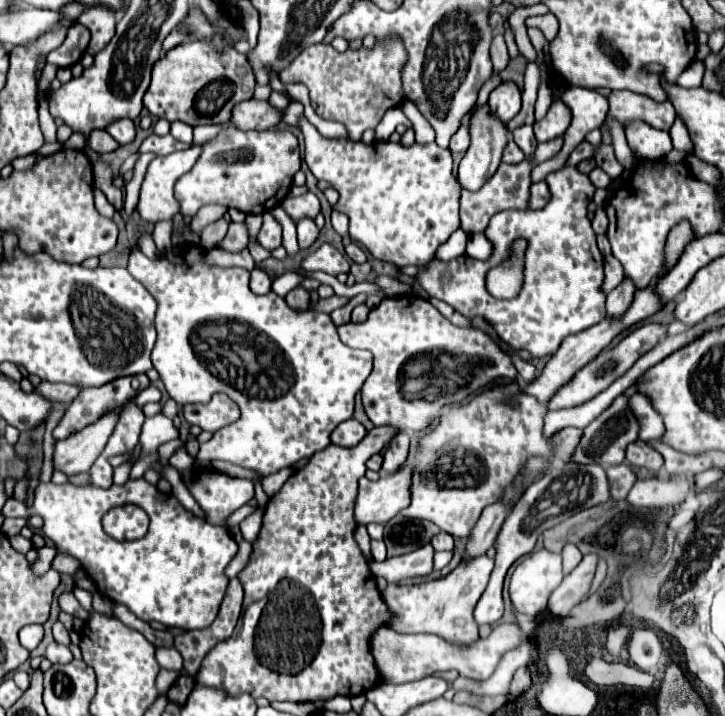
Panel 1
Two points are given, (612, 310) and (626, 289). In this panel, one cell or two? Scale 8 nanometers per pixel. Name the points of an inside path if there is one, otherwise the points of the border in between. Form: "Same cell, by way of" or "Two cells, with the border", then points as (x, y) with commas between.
Same cell, by way of (625, 303)

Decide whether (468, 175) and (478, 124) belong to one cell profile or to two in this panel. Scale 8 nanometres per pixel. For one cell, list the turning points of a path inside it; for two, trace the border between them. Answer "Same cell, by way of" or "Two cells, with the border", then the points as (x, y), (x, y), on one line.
Same cell, by way of (469, 161)

